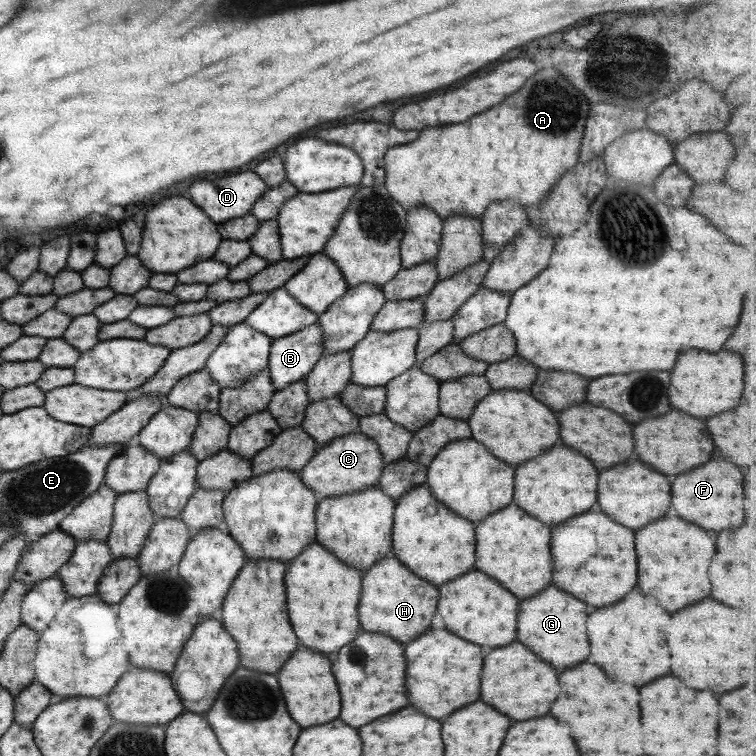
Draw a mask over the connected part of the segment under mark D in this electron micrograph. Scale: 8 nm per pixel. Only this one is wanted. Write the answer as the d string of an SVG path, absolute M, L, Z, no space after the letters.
M252 170L240 172L230 176L211 178L211 182L195 182L189 188L189 200L199 206L213 224L221 224L231 218L241 218L249 214L253 203L259 200L267 187L261 178Z

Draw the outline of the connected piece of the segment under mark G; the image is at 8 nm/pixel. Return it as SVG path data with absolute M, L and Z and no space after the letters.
M555 585L547 586L543 592L518 601L517 640L533 650L539 658L543 658L553 668L571 668L583 662L589 654L587 634L585 634L585 604L557 590Z

